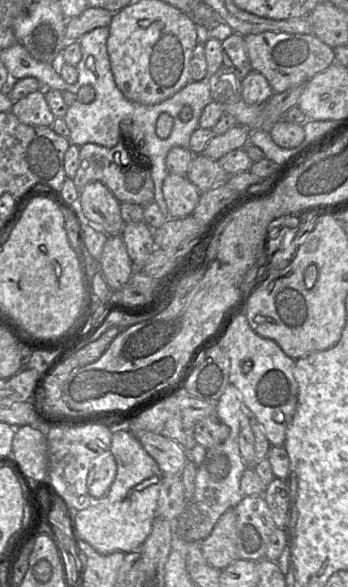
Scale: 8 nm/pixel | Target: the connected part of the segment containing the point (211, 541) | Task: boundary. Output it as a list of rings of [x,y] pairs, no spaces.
[[[234,508],[228,509],[217,521],[210,535],[201,541],[201,551],[205,560],[219,570],[239,559]]]

